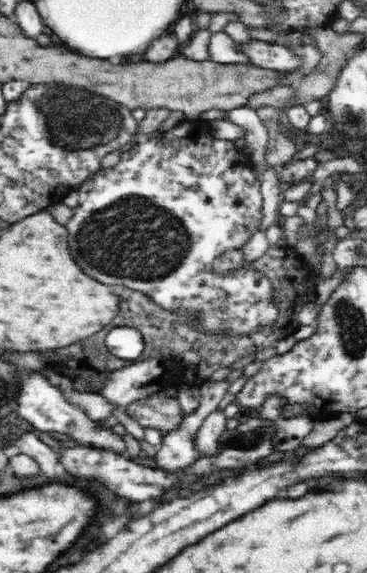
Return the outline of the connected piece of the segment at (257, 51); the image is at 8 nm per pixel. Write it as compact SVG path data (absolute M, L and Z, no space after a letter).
M259 40L235 43L238 53L245 54L248 64L264 69L277 70L281 72L293 72L299 69L302 62L285 46L262 42Z

